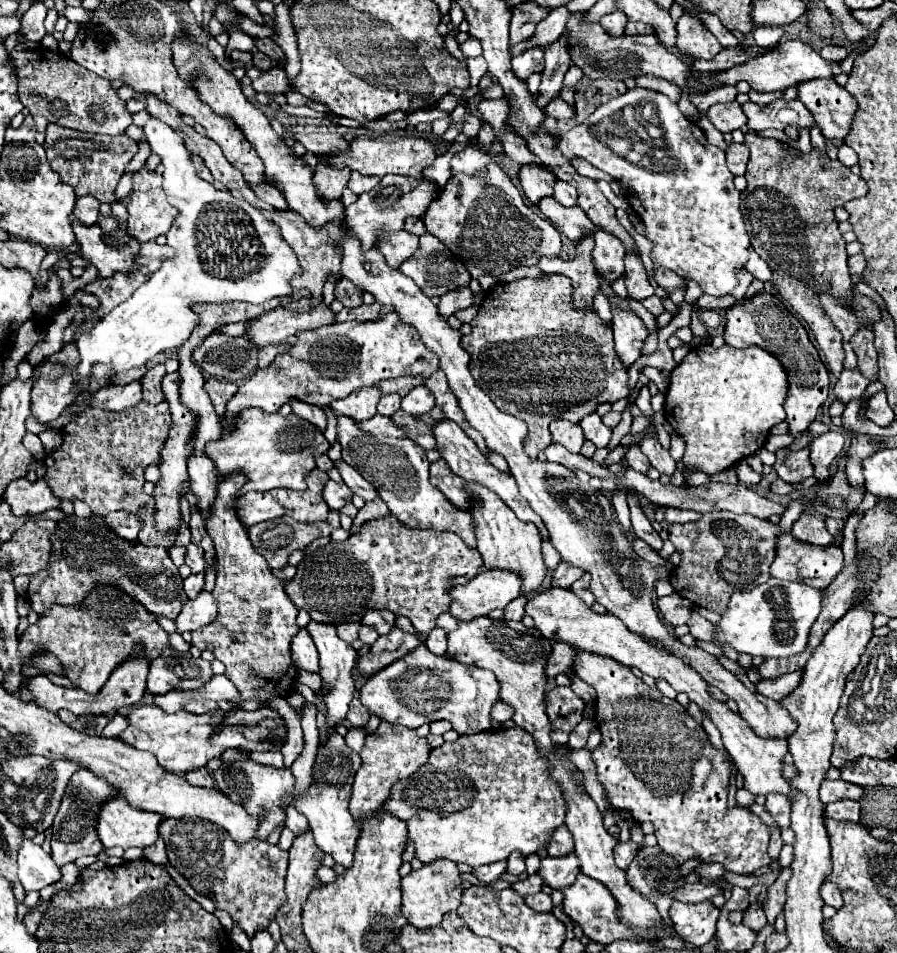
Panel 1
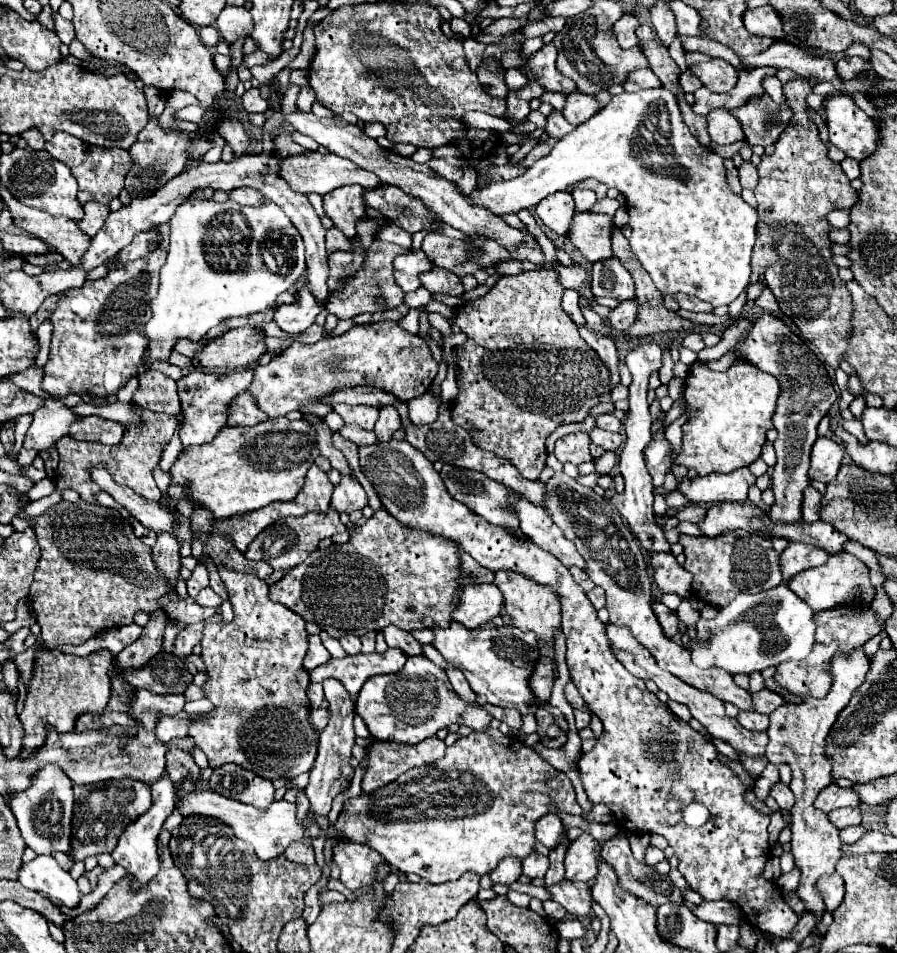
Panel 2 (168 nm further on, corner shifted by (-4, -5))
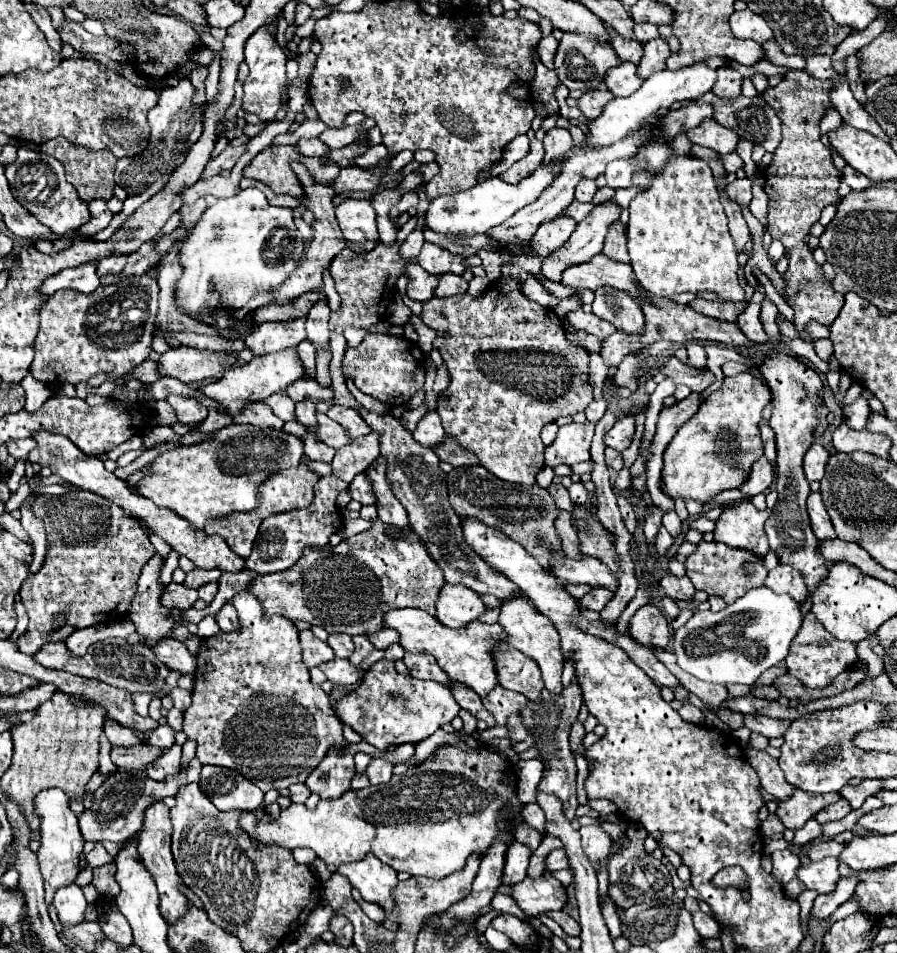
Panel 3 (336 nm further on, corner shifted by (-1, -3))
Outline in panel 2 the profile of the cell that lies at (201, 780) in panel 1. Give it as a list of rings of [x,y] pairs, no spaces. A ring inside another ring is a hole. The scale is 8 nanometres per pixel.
[[[169,747],[167,753],[167,773],[171,775],[173,783],[183,783],[187,777],[193,779],[193,783],[199,783],[201,769],[193,761],[193,757],[177,747]]]

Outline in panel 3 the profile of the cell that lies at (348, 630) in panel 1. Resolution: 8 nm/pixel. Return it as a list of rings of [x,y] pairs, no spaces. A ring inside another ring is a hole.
[[[328,635],[326,643],[334,649],[334,655],[340,659],[348,659],[354,651],[354,643],[350,635]]]

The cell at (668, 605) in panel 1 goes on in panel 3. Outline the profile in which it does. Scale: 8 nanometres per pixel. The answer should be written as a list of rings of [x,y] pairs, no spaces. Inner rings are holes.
[[[644,605],[628,621],[628,635],[650,649],[664,649],[668,645],[670,629],[658,607]]]

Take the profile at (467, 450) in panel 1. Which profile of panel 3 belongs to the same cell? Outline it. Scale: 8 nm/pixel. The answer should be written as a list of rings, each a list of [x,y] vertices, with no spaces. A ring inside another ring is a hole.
[[[564,557],[562,561],[554,559],[554,563],[554,575],[560,577],[562,583],[584,583],[590,587],[606,587],[610,591],[618,589],[618,579],[600,559],[584,557],[580,561],[574,561]]]

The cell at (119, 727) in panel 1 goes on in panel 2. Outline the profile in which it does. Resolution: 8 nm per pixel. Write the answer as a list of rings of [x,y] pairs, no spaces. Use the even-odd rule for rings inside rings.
[[[47,765],[39,769],[31,777],[31,785],[25,791],[9,791],[9,807],[17,819],[19,831],[37,855],[51,855],[53,851],[67,853],[71,849],[71,813],[73,813],[73,787],[71,779],[63,775],[55,765]]]

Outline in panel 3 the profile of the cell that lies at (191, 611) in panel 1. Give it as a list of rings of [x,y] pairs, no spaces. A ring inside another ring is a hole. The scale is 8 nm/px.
[[[162,639],[152,647],[156,657],[168,665],[170,671],[176,671],[180,675],[194,675],[196,669],[196,657],[190,655],[190,651],[184,647],[182,641],[176,639]]]

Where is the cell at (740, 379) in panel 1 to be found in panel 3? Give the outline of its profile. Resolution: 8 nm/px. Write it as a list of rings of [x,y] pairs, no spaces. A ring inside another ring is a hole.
[[[752,373],[724,377],[720,389],[708,395],[700,411],[690,417],[668,443],[660,481],[664,493],[668,493],[672,499],[694,499],[706,505],[718,493],[744,485],[754,461],[764,455],[758,423],[770,399],[772,395],[768,385],[764,385]],[[718,435],[722,437],[722,449],[718,449]]]

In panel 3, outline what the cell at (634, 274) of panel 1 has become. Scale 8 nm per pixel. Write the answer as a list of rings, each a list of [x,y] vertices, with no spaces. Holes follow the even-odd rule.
[[[576,309],[576,311],[568,313],[568,315],[566,315],[566,321],[568,321],[574,329],[586,331],[586,333],[598,337],[600,341],[604,341],[608,335],[614,333],[614,327],[612,327],[608,321],[592,315],[592,313],[584,313],[582,309]]]

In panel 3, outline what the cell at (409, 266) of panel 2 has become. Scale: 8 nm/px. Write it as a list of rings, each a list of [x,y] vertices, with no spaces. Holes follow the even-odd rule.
[[[410,263],[406,267],[406,273],[410,275],[406,295],[414,301],[420,301],[420,303],[430,301],[434,297],[434,289],[438,285],[438,279],[434,275],[430,275],[428,271],[424,271],[418,263]]]

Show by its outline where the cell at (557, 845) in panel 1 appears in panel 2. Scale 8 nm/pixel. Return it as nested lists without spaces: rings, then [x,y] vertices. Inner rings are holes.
[[[545,815],[535,825],[535,835],[537,835],[537,841],[543,843],[547,849],[555,849],[563,841],[565,829],[557,815]]]

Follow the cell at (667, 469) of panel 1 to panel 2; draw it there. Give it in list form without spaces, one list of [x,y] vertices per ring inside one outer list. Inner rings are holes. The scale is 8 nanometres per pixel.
[[[747,467],[733,473],[713,473],[707,477],[693,477],[679,481],[677,491],[691,503],[721,503],[721,501],[745,501],[749,485],[755,483],[755,475]]]

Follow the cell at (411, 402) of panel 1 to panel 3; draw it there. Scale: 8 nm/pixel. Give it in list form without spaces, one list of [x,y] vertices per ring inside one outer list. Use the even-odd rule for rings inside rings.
[[[436,411],[426,413],[420,419],[420,423],[414,431],[414,439],[422,447],[428,447],[428,449],[436,449],[436,445],[440,445],[440,441],[444,441],[444,429],[442,429],[442,423],[440,423],[440,417],[436,415]]]

